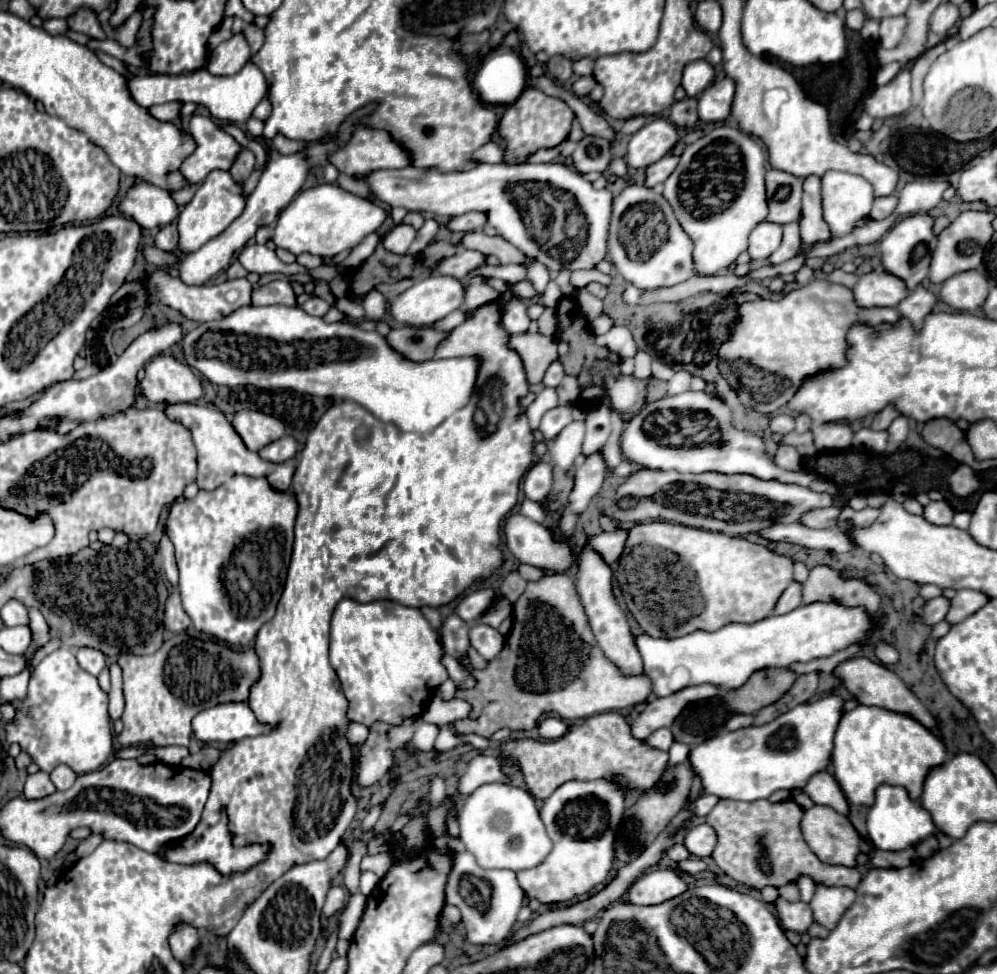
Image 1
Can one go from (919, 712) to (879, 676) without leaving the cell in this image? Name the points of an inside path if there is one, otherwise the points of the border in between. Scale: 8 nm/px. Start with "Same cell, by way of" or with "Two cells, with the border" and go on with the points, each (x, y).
Same cell, by way of (892, 704)

